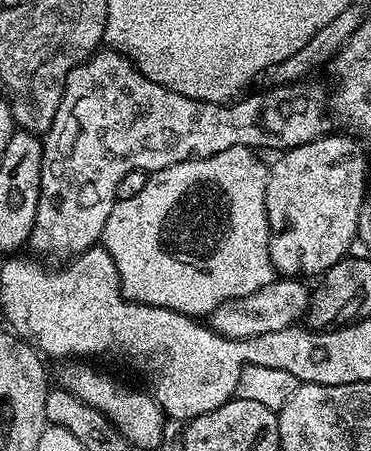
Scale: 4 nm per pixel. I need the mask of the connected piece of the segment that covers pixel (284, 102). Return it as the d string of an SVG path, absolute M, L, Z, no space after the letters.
M98 49L67 75L59 111L55 111L55 119L41 142L43 171L39 207L35 211L35 227L27 242L28 248L33 248L34 254L42 253L37 254L42 258L65 257L61 259L72 259L94 248L101 241L107 219L118 202L119 179L136 169L148 175L180 161L219 155L219 151L235 147L284 151L326 136L330 132L329 117L331 121L327 89L313 80L317 79L296 81L293 85L275 85L266 88L265 94L250 92L232 104L216 105L210 101L196 101L147 79L129 58L116 49Z

